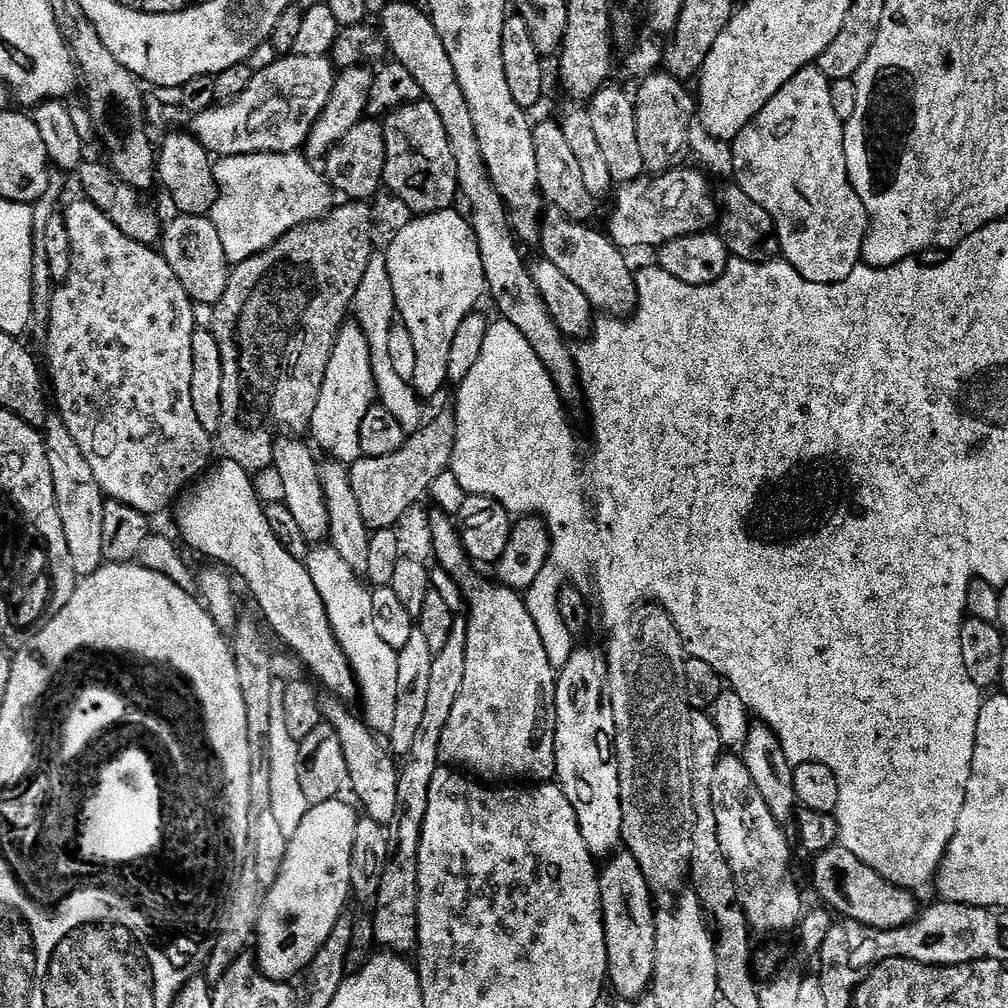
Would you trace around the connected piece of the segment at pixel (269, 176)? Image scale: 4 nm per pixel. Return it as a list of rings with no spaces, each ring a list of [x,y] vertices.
[[[303,151],[224,156],[213,163],[213,168],[220,193],[216,205],[212,207],[210,219],[218,230],[218,238],[222,238],[222,250],[226,252],[228,263],[232,266],[241,264],[243,260],[248,260],[260,252],[265,252],[267,248],[272,248],[274,242],[278,242],[278,238],[282,238],[290,230],[309,224],[311,220],[320,220],[334,207],[332,185]]]

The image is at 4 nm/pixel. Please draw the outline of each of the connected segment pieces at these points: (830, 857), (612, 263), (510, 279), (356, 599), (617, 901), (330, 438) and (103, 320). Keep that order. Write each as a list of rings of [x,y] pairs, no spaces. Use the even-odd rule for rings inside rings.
[[[837,846],[819,853],[812,864],[812,884],[821,896],[823,903],[833,913],[849,920],[857,920],[878,930],[890,930],[906,926],[915,918],[918,905],[911,891],[891,884],[882,874],[878,874],[870,866],[866,866],[850,850]]]
[[[549,207],[543,213],[540,225],[539,251],[543,259],[554,262],[570,282],[582,286],[597,313],[617,318],[631,317],[636,311],[636,277],[623,251],[603,231],[588,228],[587,223],[566,218],[557,208]]]
[[[388,4],[381,10],[378,28],[386,41],[387,51],[395,63],[410,70],[418,86],[422,86],[423,99],[432,104],[434,110],[438,110],[438,118],[442,118],[442,126],[446,126],[450,150],[456,159],[459,191],[472,207],[470,221],[481,251],[487,295],[492,295],[500,311],[497,313],[518,326],[518,330],[522,330],[522,338],[534,346],[534,354],[538,354],[542,366],[546,366],[560,392],[561,400],[579,401],[582,396],[580,371],[576,369],[573,349],[558,326],[554,326],[554,318],[550,318],[550,310],[546,310],[546,302],[542,302],[542,294],[538,294],[538,286],[534,286],[531,267],[527,263],[524,265],[524,256],[520,253],[522,250],[516,233],[512,231],[508,210],[488,177],[482,158],[482,146],[478,146],[478,134],[474,134],[474,117],[470,114],[470,105],[466,103],[466,94],[462,94],[462,86],[458,86],[458,74],[454,74],[450,54],[446,54],[446,46],[442,46],[442,38],[438,38],[438,30],[434,30],[431,15],[423,7],[420,8],[412,4]]]
[[[316,546],[309,551],[306,561],[310,578],[314,578],[314,586],[318,594],[322,594],[322,602],[326,606],[326,614],[330,618],[330,626],[334,630],[336,640],[342,646],[346,658],[352,667],[352,673],[356,676],[356,686],[359,699],[364,699],[363,719],[368,727],[376,734],[387,734],[390,726],[394,726],[394,702],[398,698],[398,658],[397,649],[386,646],[378,635],[378,629],[374,626],[374,614],[372,613],[372,594],[367,583],[362,582],[361,577],[333,550],[331,546]]]
[[[620,850],[599,869],[600,893],[604,907],[604,929],[608,947],[608,979],[611,987],[616,987],[621,997],[637,999],[649,991],[656,961],[656,908],[652,904],[653,889],[649,888],[647,878],[642,874],[642,866],[627,850]]]
[[[345,322],[334,342],[334,350],[326,366],[322,390],[318,394],[318,406],[312,415],[310,433],[328,451],[331,459],[351,462],[360,459],[358,430],[362,418],[372,408],[376,395],[376,379],[372,373],[372,359],[368,350],[368,339],[355,322]]]
[[[77,198],[72,205],[69,206],[68,212],[63,213],[64,225],[69,234],[70,240],[70,272],[68,277],[51,293],[50,303],[48,306],[48,323],[46,331],[48,331],[48,341],[44,344],[44,352],[48,355],[48,372],[52,375],[52,390],[50,392],[56,395],[56,404],[58,415],[64,421],[66,430],[70,430],[70,434],[74,438],[74,442],[78,442],[78,450],[82,450],[82,454],[86,458],[86,462],[90,462],[90,470],[94,470],[94,478],[96,484],[100,487],[100,491],[105,497],[122,502],[126,506],[134,506],[134,510],[145,514],[153,514],[152,512],[160,512],[164,507],[171,505],[183,493],[184,489],[189,487],[209,467],[210,461],[213,459],[212,448],[214,452],[214,440],[207,430],[202,426],[202,422],[198,422],[198,414],[194,414],[194,402],[190,402],[190,378],[194,376],[194,356],[192,354],[192,336],[196,333],[196,322],[194,316],[194,301],[186,294],[186,290],[182,286],[182,282],[178,282],[178,278],[174,274],[174,270],[170,270],[170,266],[166,262],[166,258],[155,247],[147,244],[139,244],[134,242],[134,238],[126,238],[126,234],[122,234],[122,230],[118,230],[118,226],[114,226],[114,222],[110,222],[110,218],[106,218],[106,214],[102,214],[102,210],[98,210],[98,206],[94,206],[89,200]]]

